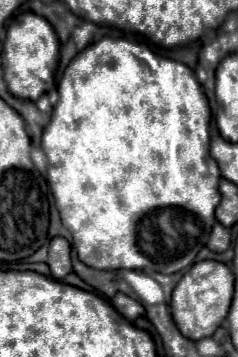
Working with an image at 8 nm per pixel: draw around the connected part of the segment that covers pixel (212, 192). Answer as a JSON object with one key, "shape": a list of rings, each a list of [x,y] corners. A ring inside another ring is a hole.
{"shape":[[[104,37],[84,48],[68,64],[58,84],[58,96],[52,120],[42,135],[42,150],[48,158],[48,185],[64,228],[72,234],[74,246],[78,244],[78,258],[98,270],[126,268],[174,274],[192,266],[196,254],[186,254],[186,250],[192,248],[196,252],[196,246],[206,242],[216,222],[216,204],[220,204],[220,170],[208,154],[212,114],[192,70],[182,62],[156,56],[144,44]],[[168,206],[180,206],[196,218],[204,218],[204,232],[196,230],[190,242],[182,242],[186,238],[174,240],[172,254],[164,254],[170,252],[170,244],[146,244],[138,234],[138,222],[148,212]]]}

